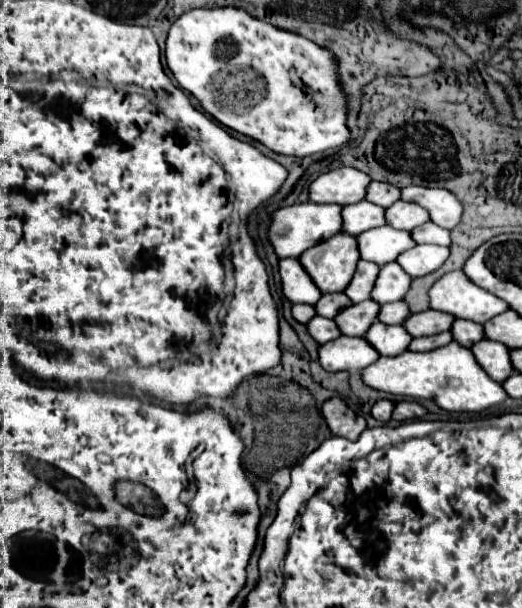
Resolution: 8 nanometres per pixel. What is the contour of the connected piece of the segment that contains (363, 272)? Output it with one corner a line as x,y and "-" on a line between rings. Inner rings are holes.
361,259
361,261
357,263
357,271
355,271
351,283
349,283
347,289
345,289
345,295
347,295
353,303
361,303
361,301
369,299
369,293
371,293
373,285
375,285
377,273
379,273
379,265

